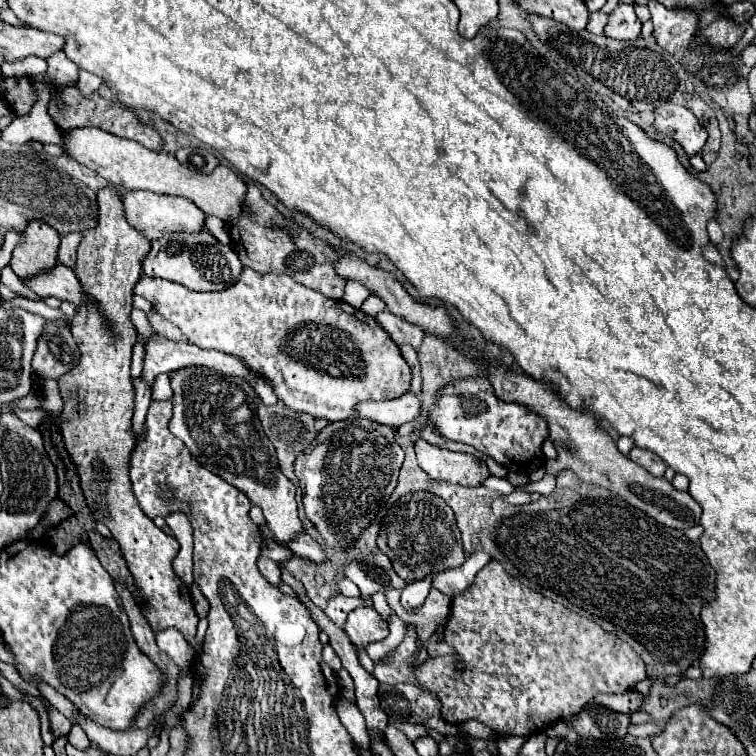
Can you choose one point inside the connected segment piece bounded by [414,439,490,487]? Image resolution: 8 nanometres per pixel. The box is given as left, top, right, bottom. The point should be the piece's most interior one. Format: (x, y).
(458, 468)

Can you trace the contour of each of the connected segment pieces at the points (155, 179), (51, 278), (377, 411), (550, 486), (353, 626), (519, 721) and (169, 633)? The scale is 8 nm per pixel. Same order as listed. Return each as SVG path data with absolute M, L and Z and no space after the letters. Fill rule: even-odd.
M78 127L70 131L62 131L62 133L64 133L64 147L68 151L68 157L100 173L112 185L118 185L128 191L142 189L142 191L152 191L152 193L186 197L194 201L198 207L202 207L206 215L214 215L224 221L238 217L242 211L246 185L232 169L224 165L218 165L210 175L202 175L180 165L174 155L168 155L164 151L150 151L142 147L140 143L116 137L96 127L86 127L86 129Z
M60 263L52 271L36 275L34 279L28 279L24 283L42 299L58 297L60 301L72 303L76 307L76 311L80 307L86 307L86 303L90 299L82 287L82 283L78 283L78 277L74 275L74 271Z
M406 393L400 399L390 399L382 403L362 403L358 407L358 417L374 419L376 423L400 427L404 423L410 423L418 417L422 401L414 393Z
M546 473L538 483L534 483L534 485L530 485L530 493L540 493L540 495L550 495L552 491L554 491L554 487L556 487L556 475L552 475L552 473Z
M356 609L348 613L344 631L356 647L366 649L370 641L382 641L388 635L388 623L374 609Z
M498 561L482 567L472 587L452 599L444 641L456 649L456 655L426 659L416 669L416 685L438 695L446 721L460 725L476 719L502 735L528 737L542 733L556 721L566 721L580 713L598 693L626 693L632 683L646 679L646 665L628 643L606 633L594 621L510 579ZM458 661L464 665L462 669Z
M178 629L160 631L156 635L156 643L158 643L160 651L164 651L166 655L171 657L181 670L190 670L195 652L190 649L188 641L184 639L184 635Z

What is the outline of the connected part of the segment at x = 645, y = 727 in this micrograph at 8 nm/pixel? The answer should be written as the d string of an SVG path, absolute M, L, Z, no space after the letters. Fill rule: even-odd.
M654 723L648 724L630 724L628 733L634 737L644 738L652 735L658 735L662 731L662 725Z

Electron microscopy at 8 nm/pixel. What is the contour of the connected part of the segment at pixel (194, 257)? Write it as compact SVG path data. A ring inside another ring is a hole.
M202 231L198 235L164 235L160 239L154 239L148 257L142 261L142 271L148 277L162 277L200 293L212 293L232 287L242 275L242 269L244 265L240 263L232 247L222 245L208 231Z

